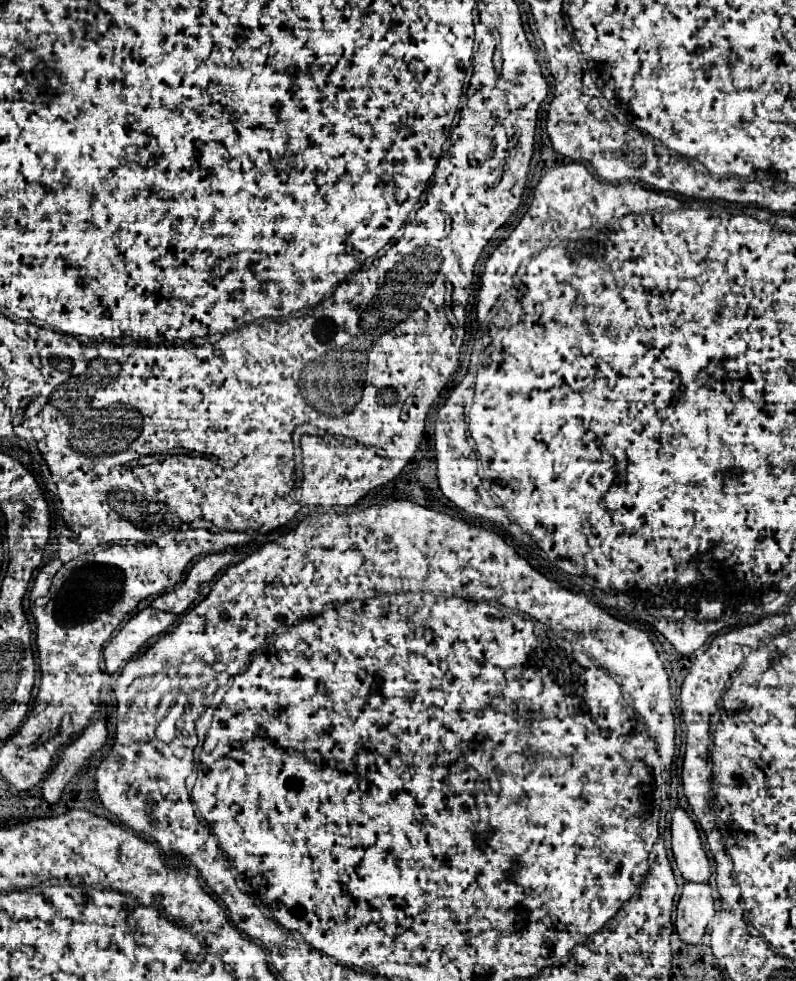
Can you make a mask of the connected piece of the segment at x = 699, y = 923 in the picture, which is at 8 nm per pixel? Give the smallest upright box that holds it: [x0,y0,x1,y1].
[675,882,715,944]

